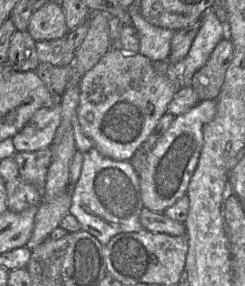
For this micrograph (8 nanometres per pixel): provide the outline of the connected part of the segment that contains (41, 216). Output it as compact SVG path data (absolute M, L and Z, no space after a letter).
M73 187L54 199L39 204L34 220L34 228L26 244L27 248L33 250L45 241L52 231L59 227L63 217L69 214L72 196Z

